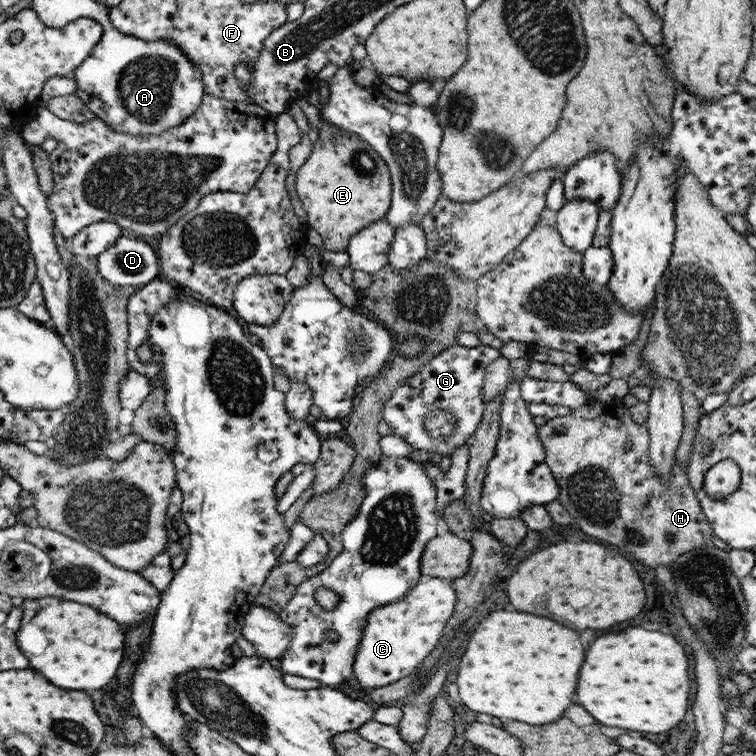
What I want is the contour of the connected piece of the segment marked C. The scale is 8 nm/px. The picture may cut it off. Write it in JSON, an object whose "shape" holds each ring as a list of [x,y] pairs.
{"shape":[[[422,577],[398,602],[374,608],[366,618],[366,626],[362,628],[363,638],[354,662],[354,676],[360,685],[376,689],[413,674],[430,657],[436,646],[439,646],[446,622],[454,614],[454,606],[456,591],[450,586],[449,579]]]}

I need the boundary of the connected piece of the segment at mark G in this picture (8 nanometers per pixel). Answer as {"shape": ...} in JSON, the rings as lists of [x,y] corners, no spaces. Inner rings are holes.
{"shape":[[[460,344],[446,348],[435,360],[423,366],[390,395],[390,399],[382,407],[384,422],[390,424],[390,428],[394,428],[393,435],[403,439],[413,450],[424,450],[428,454],[442,454],[448,457],[454,448],[470,443],[476,432],[485,408],[482,384],[486,376],[486,366],[500,355],[498,349],[484,344],[474,348]],[[436,409],[450,411],[456,418],[456,430],[448,439],[442,441],[432,441],[428,432],[424,430],[426,415]]]}

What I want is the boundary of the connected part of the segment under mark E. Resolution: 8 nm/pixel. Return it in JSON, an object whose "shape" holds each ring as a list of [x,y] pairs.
{"shape":[[[326,119],[319,130],[311,154],[296,172],[296,196],[306,211],[307,224],[314,229],[330,252],[346,251],[348,243],[362,228],[384,218],[390,208],[390,174],[378,152],[362,137]]]}

